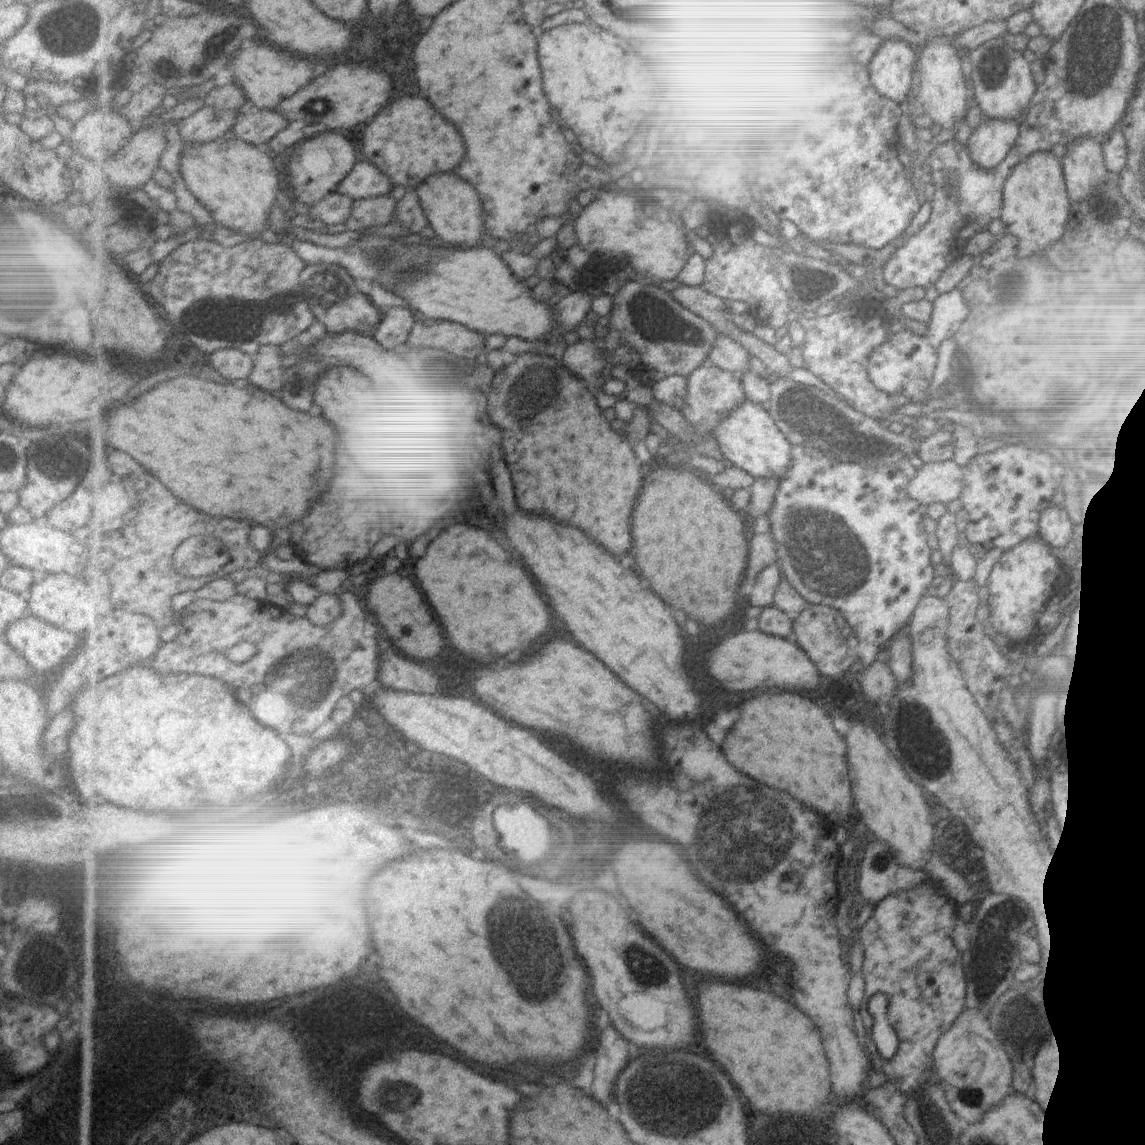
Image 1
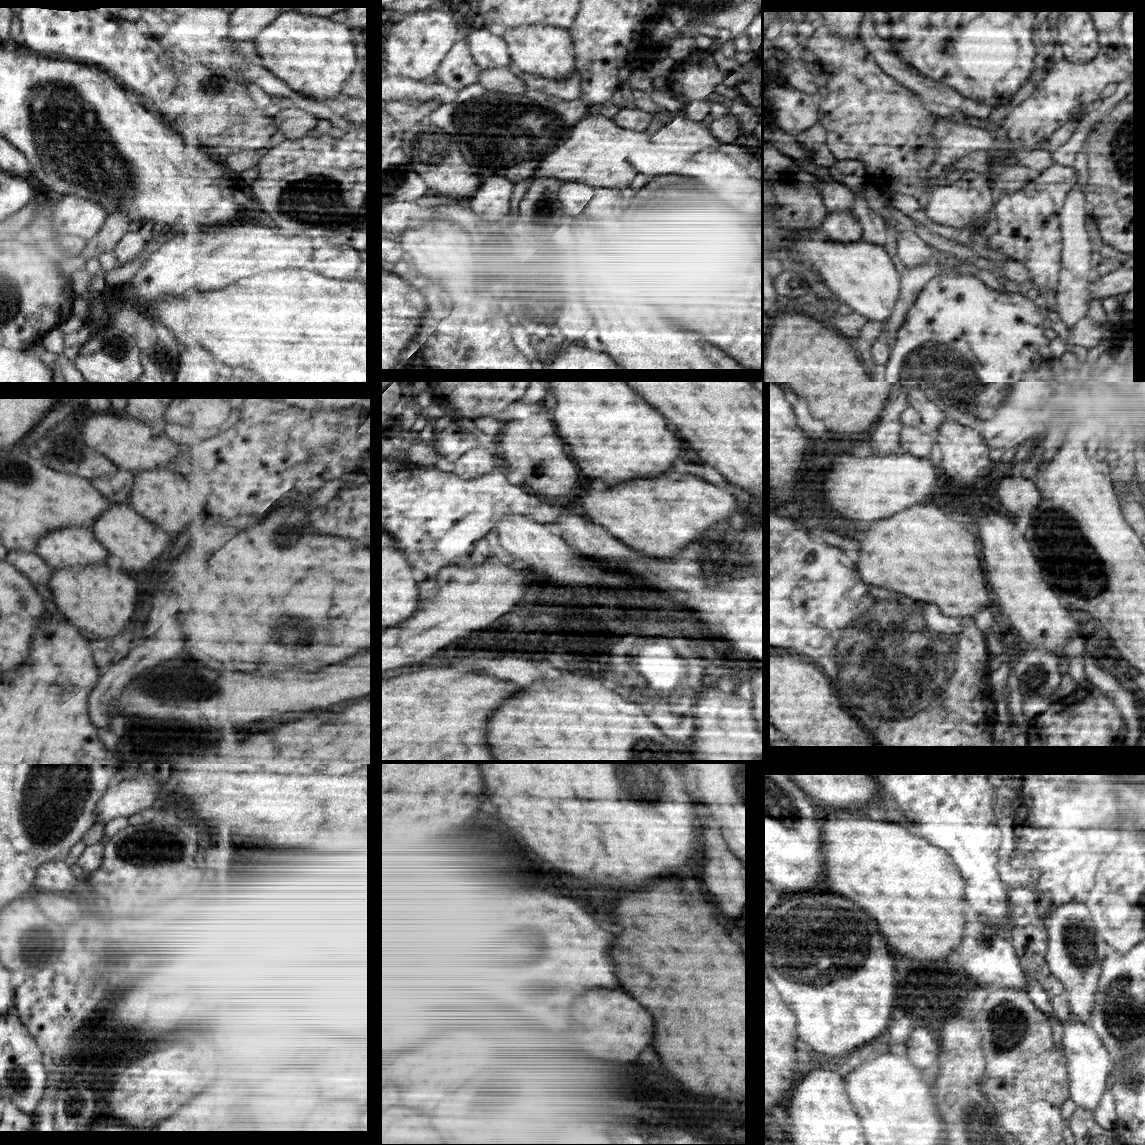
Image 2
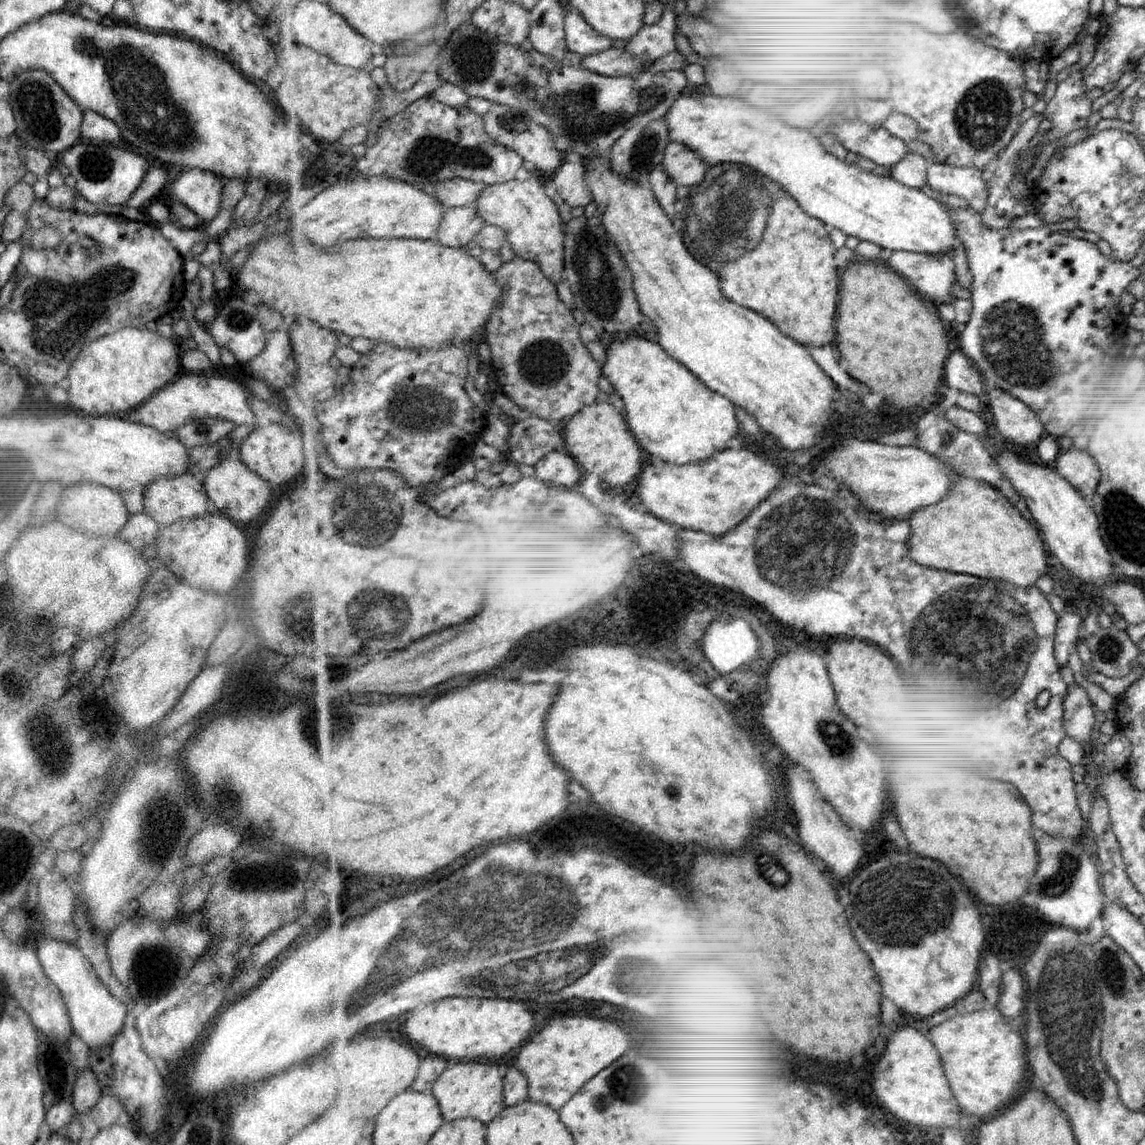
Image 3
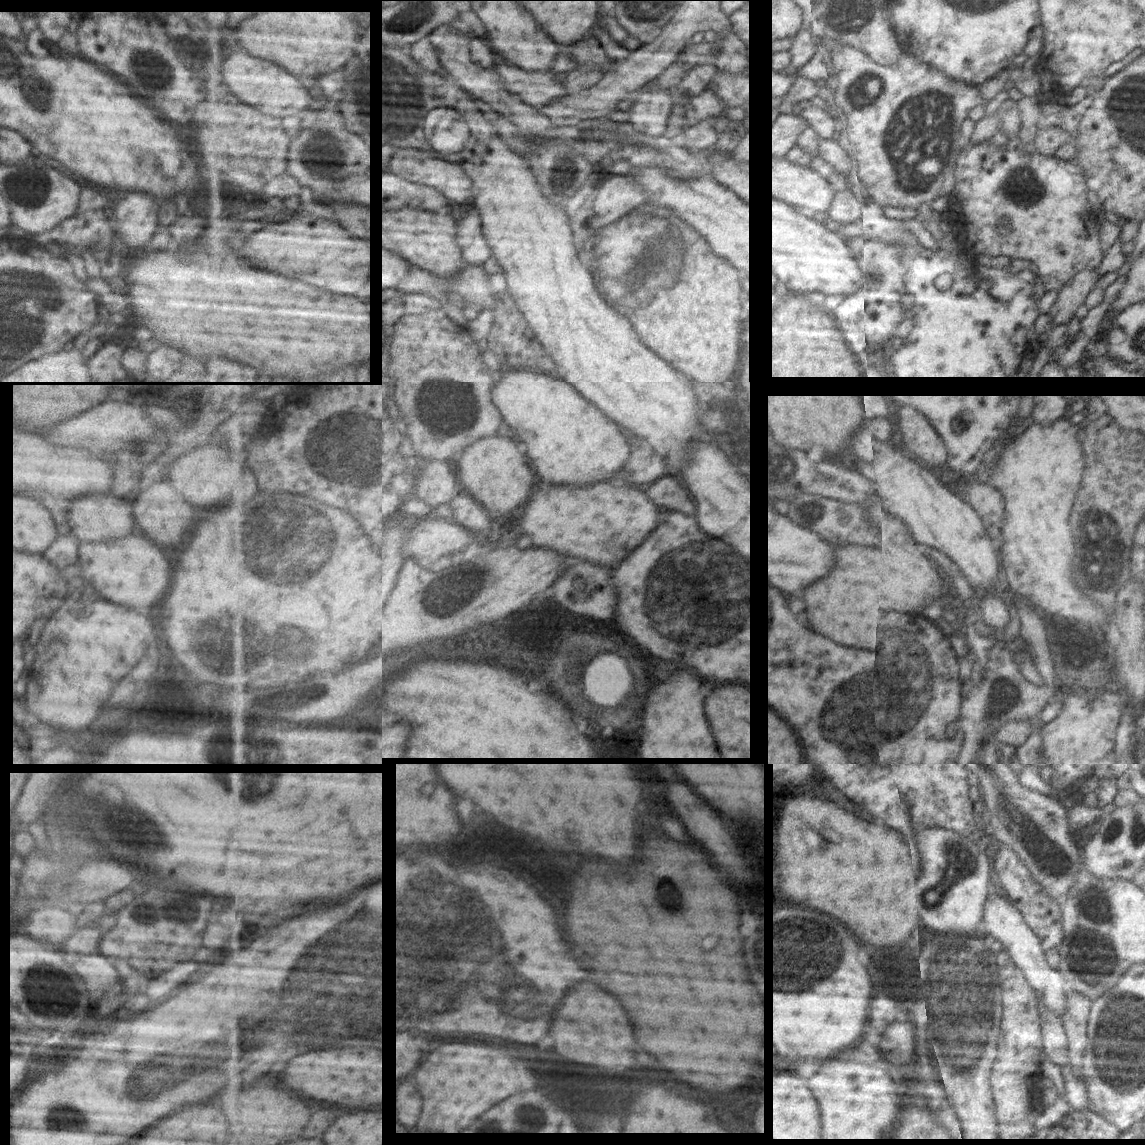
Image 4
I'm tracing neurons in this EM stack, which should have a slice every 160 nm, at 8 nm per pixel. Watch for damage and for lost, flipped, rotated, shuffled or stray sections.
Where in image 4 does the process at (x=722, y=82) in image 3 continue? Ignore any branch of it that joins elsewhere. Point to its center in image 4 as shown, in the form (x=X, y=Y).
(x=650, y=114)

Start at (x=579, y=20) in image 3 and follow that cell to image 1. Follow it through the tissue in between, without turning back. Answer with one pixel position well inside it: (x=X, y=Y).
(x=367, y=181)

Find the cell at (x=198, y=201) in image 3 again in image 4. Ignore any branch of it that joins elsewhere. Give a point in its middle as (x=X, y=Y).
(x=135, y=218)

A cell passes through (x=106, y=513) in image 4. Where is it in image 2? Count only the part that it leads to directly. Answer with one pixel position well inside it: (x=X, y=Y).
(x=71, y=545)

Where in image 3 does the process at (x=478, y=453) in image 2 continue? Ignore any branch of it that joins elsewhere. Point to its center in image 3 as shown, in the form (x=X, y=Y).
(x=561, y=470)

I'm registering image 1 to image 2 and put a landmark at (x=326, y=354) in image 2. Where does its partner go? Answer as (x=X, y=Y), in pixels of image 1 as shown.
(x=231, y=465)

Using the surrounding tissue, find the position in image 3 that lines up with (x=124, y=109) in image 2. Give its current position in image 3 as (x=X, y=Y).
(x=222, y=84)

